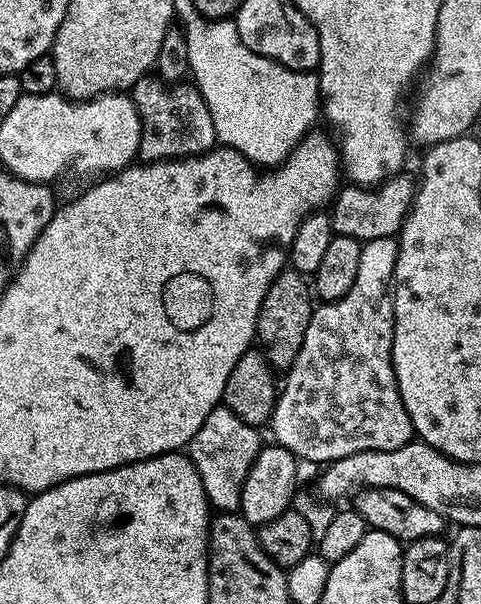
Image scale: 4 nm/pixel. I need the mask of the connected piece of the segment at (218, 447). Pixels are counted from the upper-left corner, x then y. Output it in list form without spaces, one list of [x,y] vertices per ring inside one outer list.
[[[218,407],[206,415],[206,423],[198,427],[198,435],[194,435],[192,442],[186,446],[186,452],[202,479],[202,487],[213,510],[225,513],[239,510],[242,483],[246,481],[246,475],[262,448],[260,433],[257,426],[242,423],[242,419],[238,419],[232,411]]]

